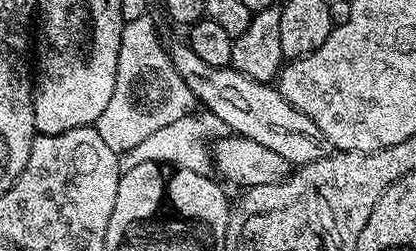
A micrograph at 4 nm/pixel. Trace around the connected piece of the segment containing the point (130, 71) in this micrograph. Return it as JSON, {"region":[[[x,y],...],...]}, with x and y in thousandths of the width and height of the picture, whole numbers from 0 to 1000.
{"region":[[[351,68],[315,84],[291,112],[286,243],[276,291],[276,371],[257,402],[257,434],[231,482],[231,514],[248,566],[284,610],[341,574],[363,530],[399,510],[411,482],[466,438],[469,398],[450,323],[430,307],[416,223],[387,175],[377,108]]]}

